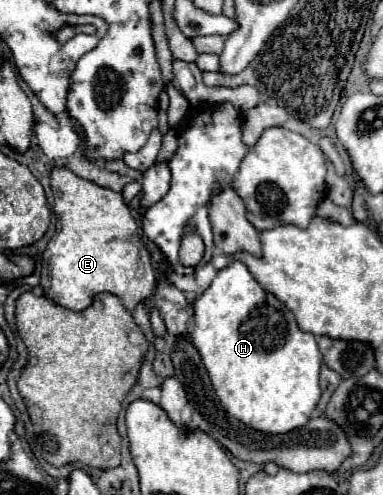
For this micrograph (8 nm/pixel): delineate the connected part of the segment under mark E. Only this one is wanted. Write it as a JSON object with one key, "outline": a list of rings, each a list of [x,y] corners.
{"outline":[[[70,169],[52,171],[52,193],[56,213],[56,233],[42,259],[42,287],[46,299],[72,311],[84,311],[100,293],[120,297],[128,311],[148,299],[156,287],[156,275],[140,229],[124,205],[120,193],[90,183]]]}

